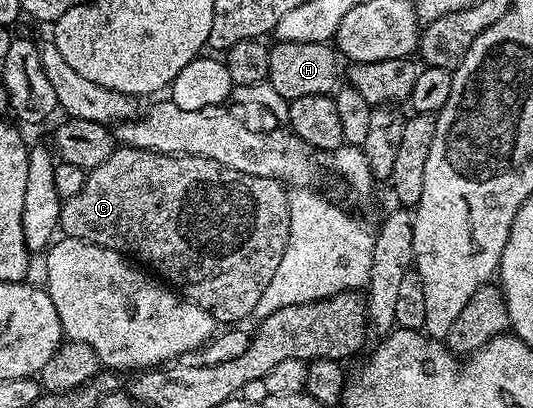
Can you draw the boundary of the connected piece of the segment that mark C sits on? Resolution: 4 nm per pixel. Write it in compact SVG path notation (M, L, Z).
M123 145L105 161L101 161L101 165L97 165L92 171L86 172L82 189L73 197L66 199L60 206L59 225L62 234L67 234L64 236L68 240L80 239L86 243L108 247L118 251L124 257L130 256L132 260L138 261L144 268L150 269L156 276L166 280L183 298L201 305L201 309L205 309L215 318L216 324L239 325L242 324L239 323L242 319L248 318L250 320L254 316L257 301L261 301L261 293L265 293L265 285L269 285L269 281L273 281L273 277L277 273L277 265L281 265L281 257L285 257L285 245L289 241L290 216L288 188L277 179L257 177L249 173L237 173L237 169L220 167L217 161L205 157L159 155L155 151L142 151L136 147Z

